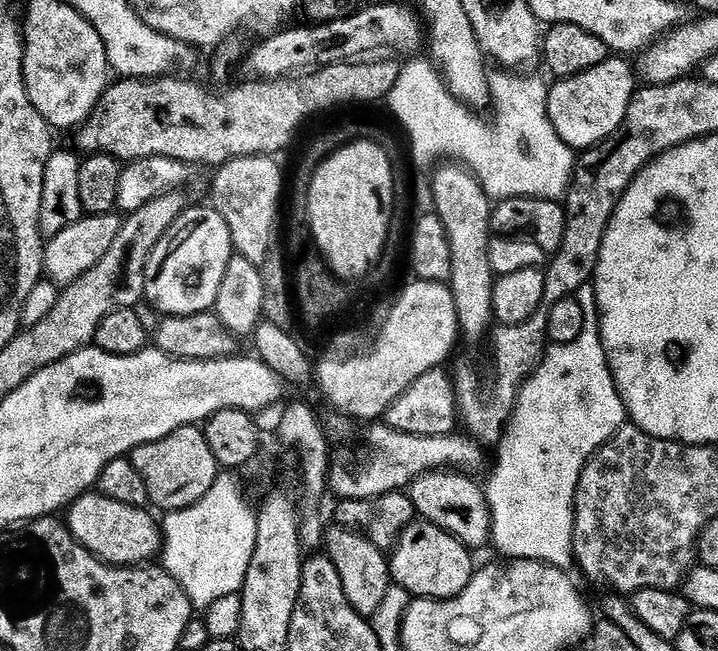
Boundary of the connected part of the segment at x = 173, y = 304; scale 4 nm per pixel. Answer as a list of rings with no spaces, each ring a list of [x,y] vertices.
[[[188,208],[166,230],[166,234],[154,246],[146,262],[144,295],[157,313],[164,316],[189,316],[215,309],[218,286],[222,286],[222,274],[234,255],[232,235],[216,209]]]

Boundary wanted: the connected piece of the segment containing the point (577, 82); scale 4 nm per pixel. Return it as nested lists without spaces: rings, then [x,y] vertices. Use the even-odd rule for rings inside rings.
[[[609,58],[594,70],[577,76],[560,78],[548,89],[548,117],[554,130],[573,150],[587,150],[603,142],[618,130],[632,96],[638,87],[638,76],[624,58]]]

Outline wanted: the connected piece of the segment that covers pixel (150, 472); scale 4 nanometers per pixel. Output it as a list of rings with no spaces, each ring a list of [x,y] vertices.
[[[196,426],[179,428],[166,434],[166,438],[140,444],[130,453],[130,459],[146,486],[149,505],[153,509],[161,508],[164,514],[194,506],[194,502],[214,486],[218,475],[214,453],[210,451],[203,431]]]

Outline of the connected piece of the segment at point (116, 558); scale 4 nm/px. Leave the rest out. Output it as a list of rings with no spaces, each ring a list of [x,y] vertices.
[[[85,494],[67,509],[66,527],[73,538],[93,556],[109,566],[140,566],[162,548],[162,528],[152,521],[153,513],[143,508],[122,506],[99,494]]]

